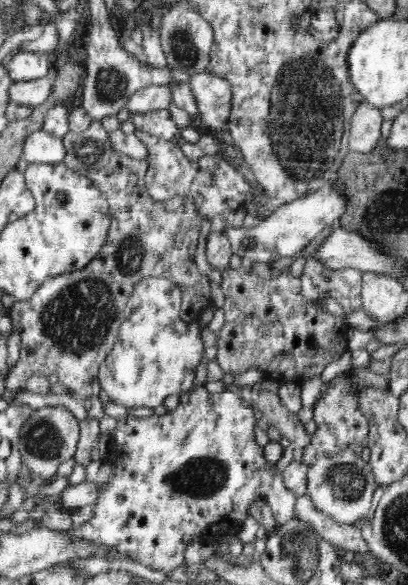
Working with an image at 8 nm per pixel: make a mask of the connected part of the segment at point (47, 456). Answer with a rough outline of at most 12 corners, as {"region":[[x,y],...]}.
{"region":[[40,408],[21,427],[20,465],[48,479],[75,457],[79,422]]}

